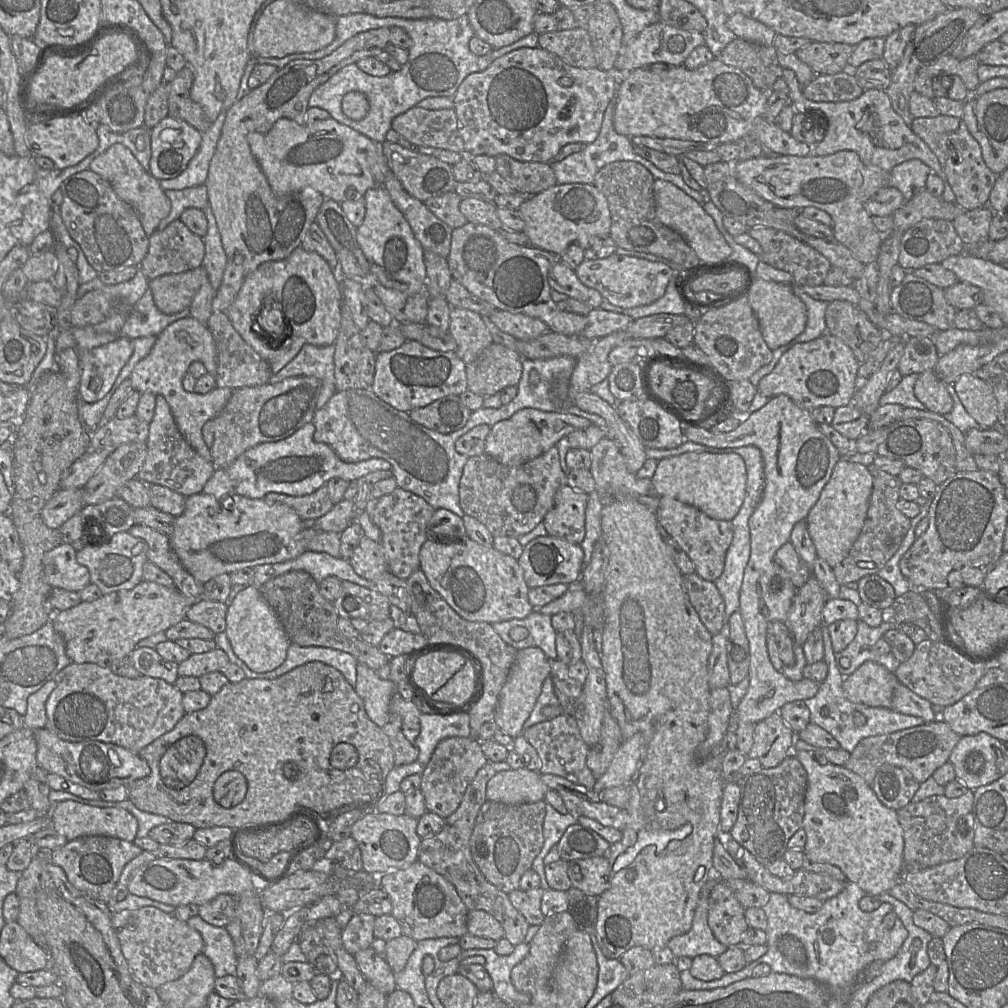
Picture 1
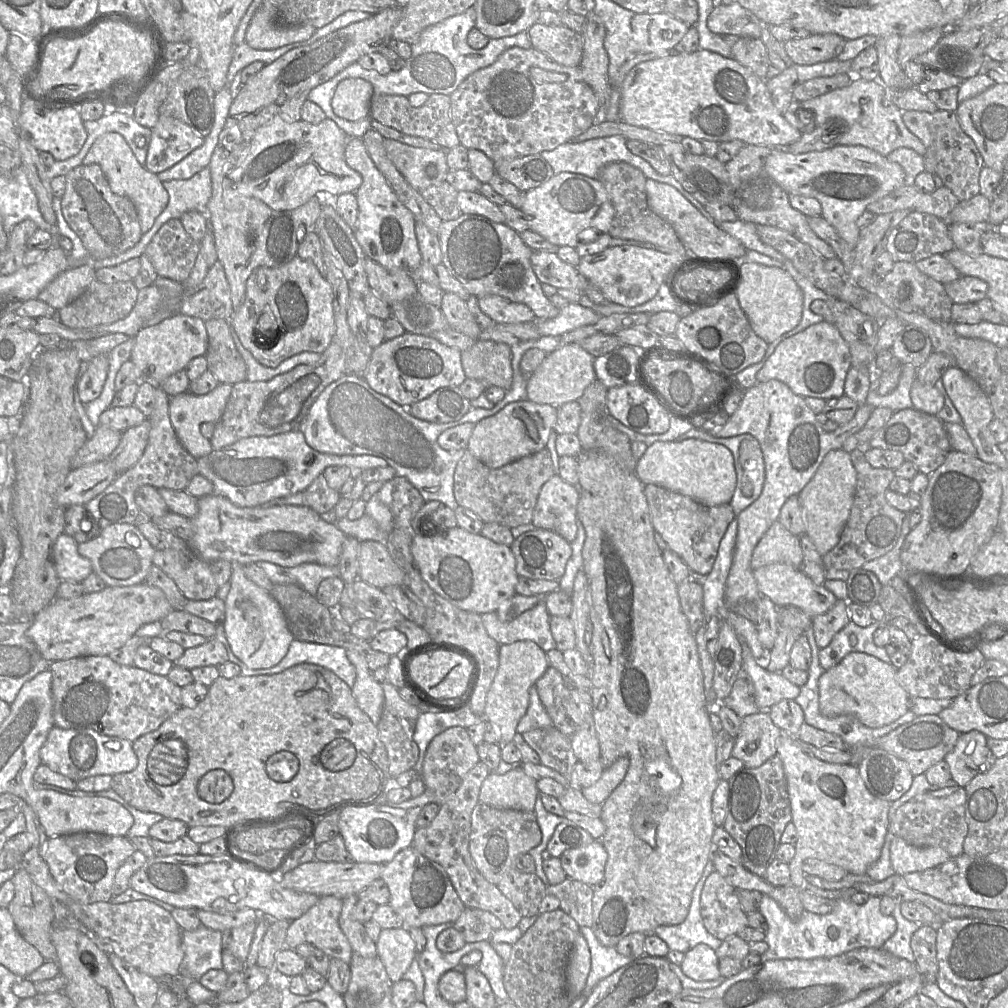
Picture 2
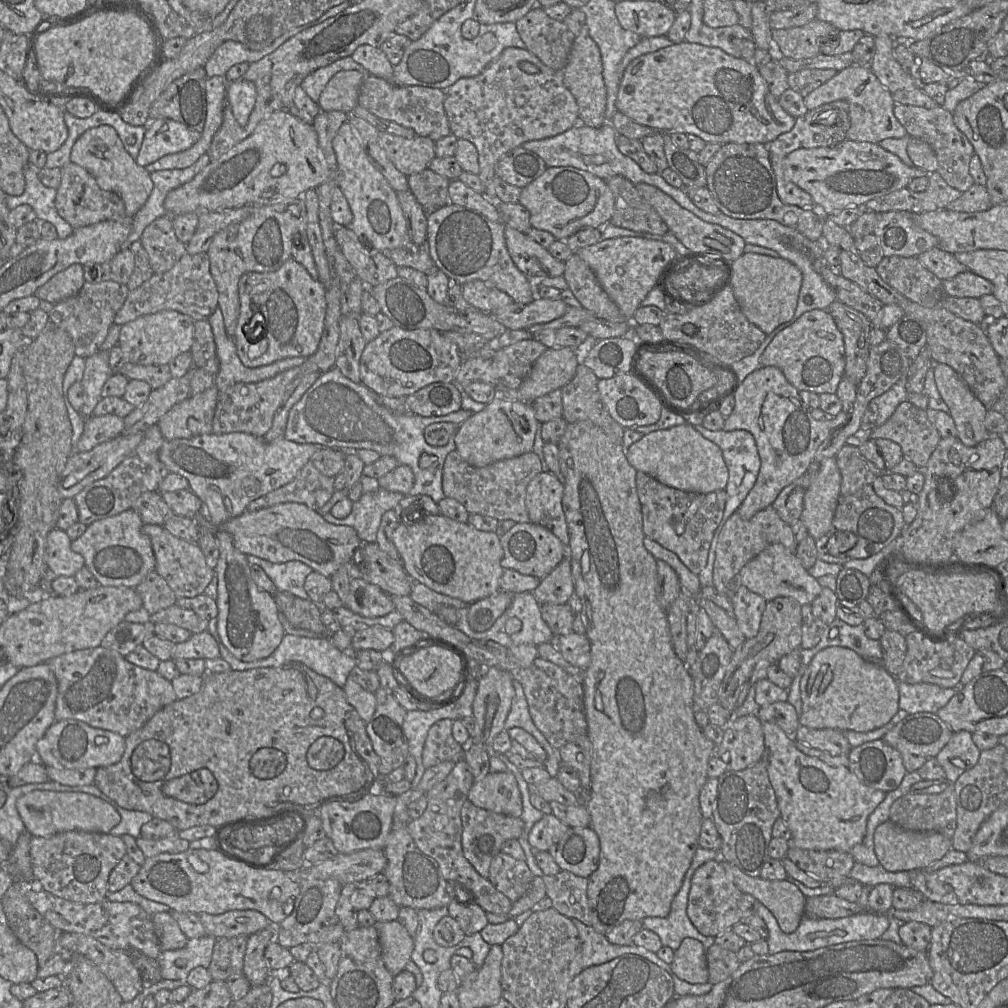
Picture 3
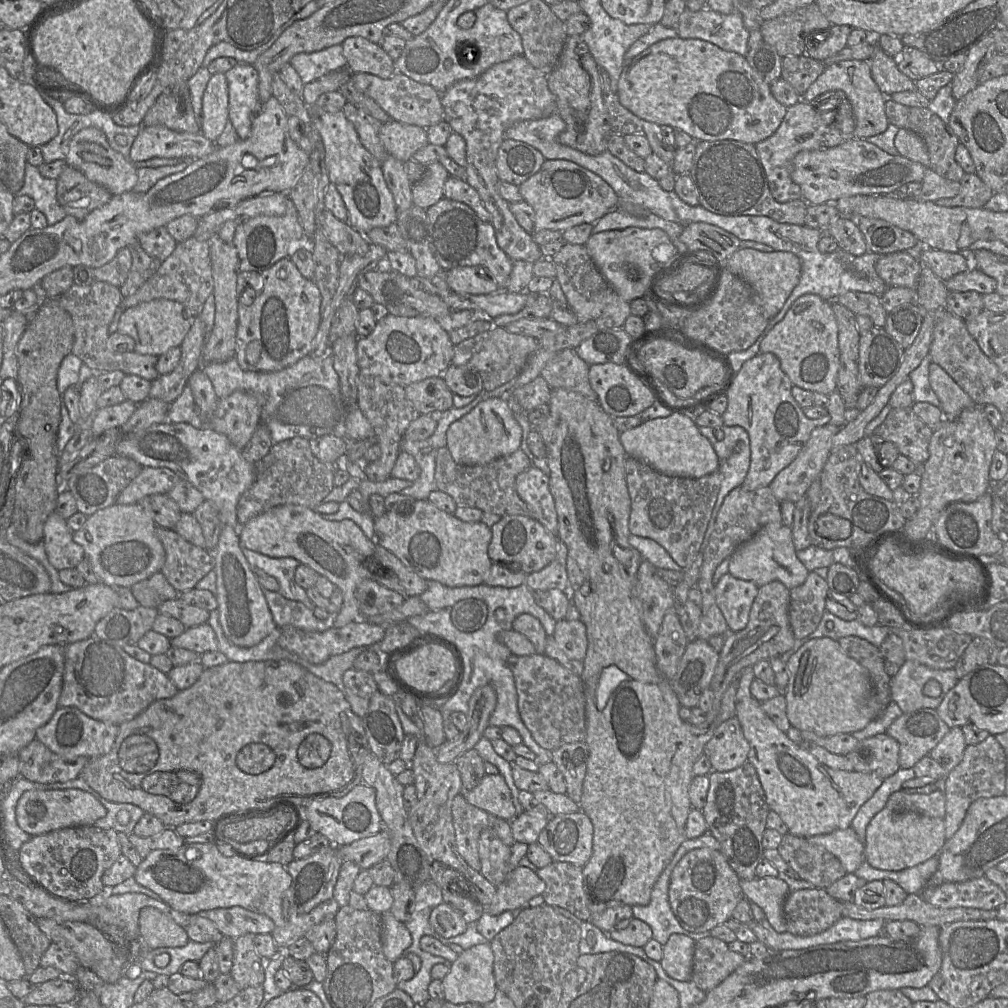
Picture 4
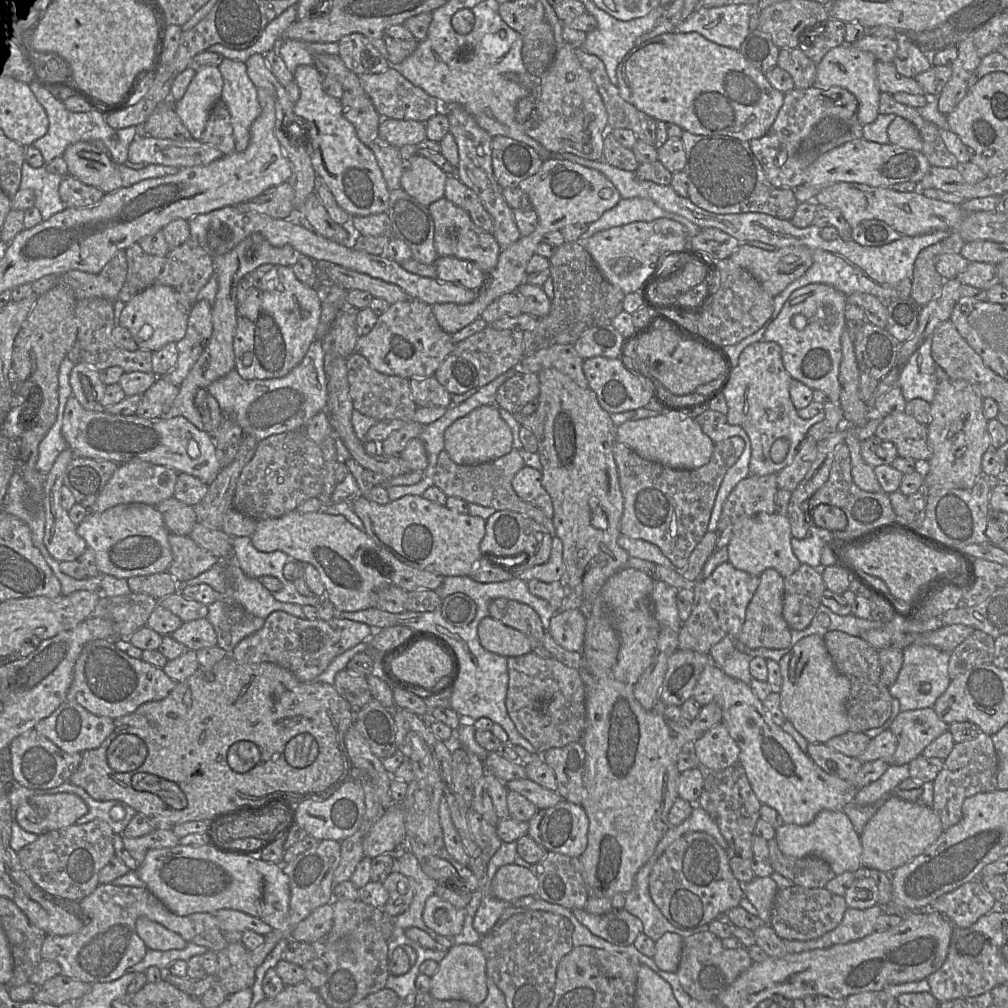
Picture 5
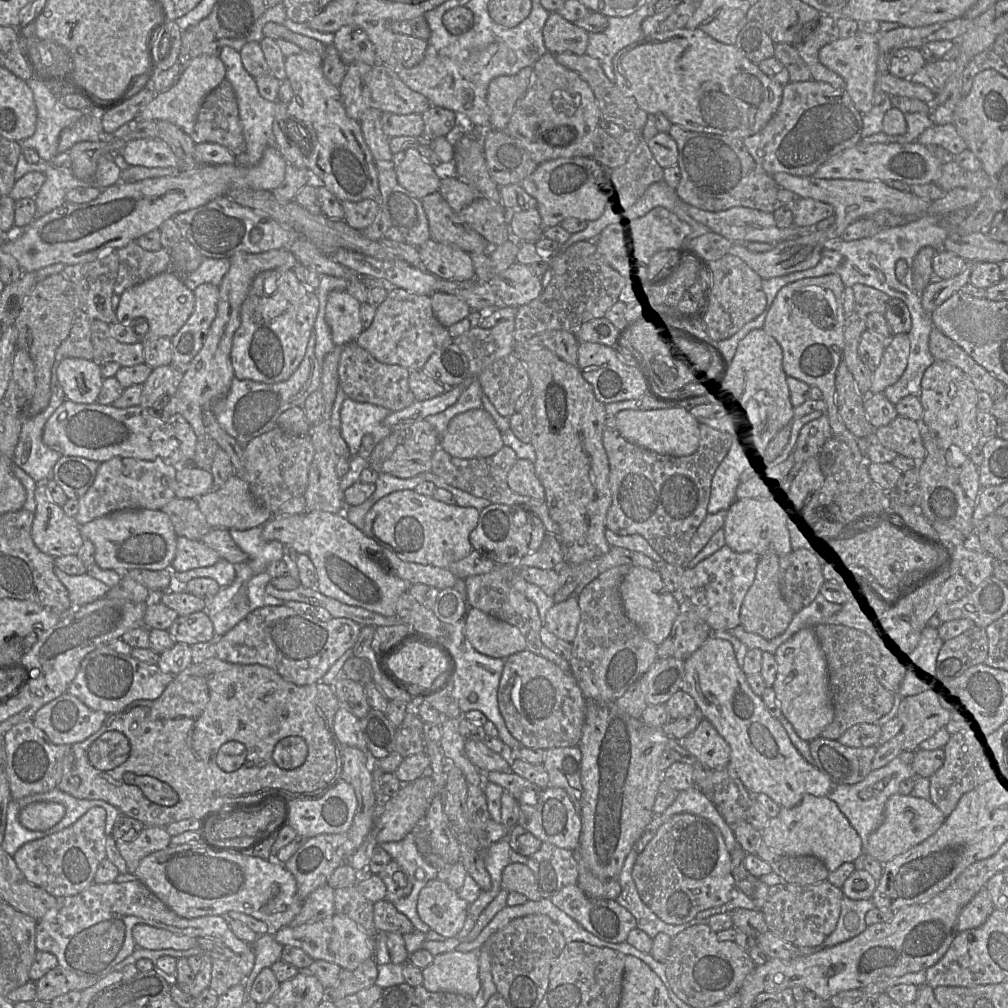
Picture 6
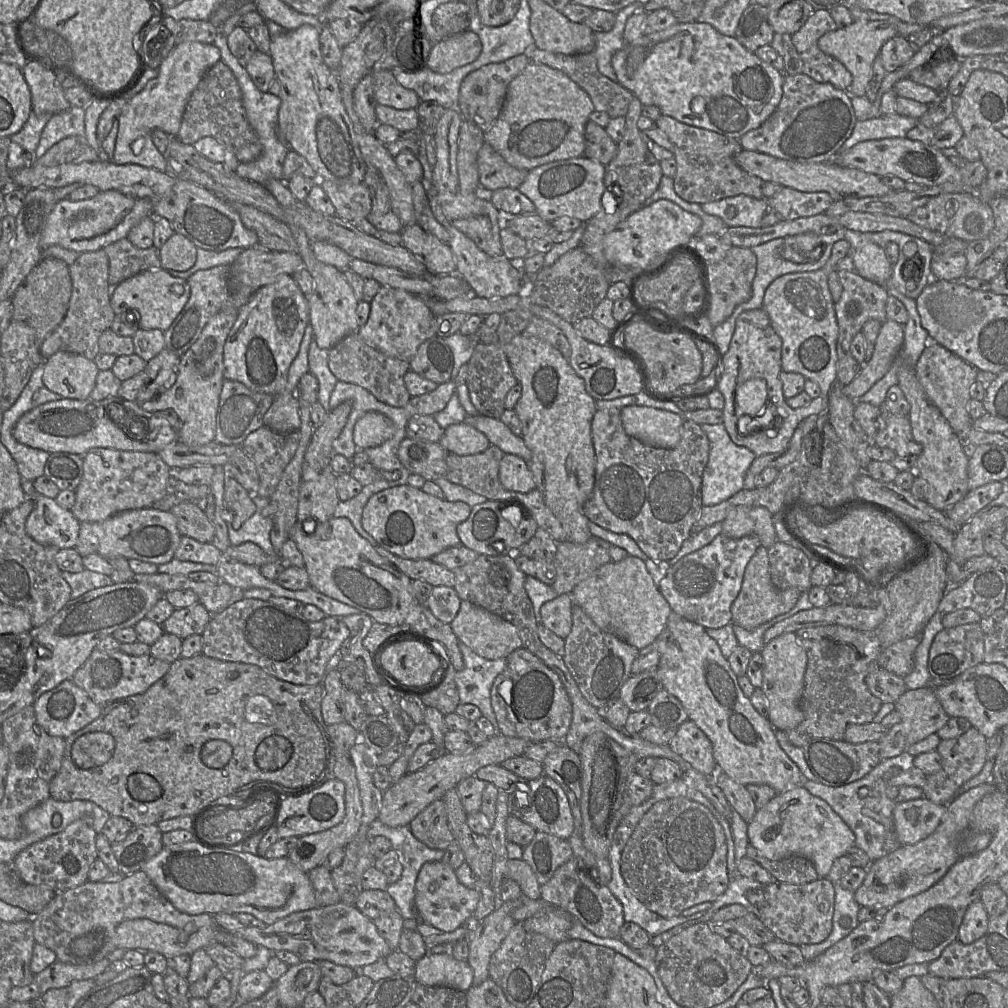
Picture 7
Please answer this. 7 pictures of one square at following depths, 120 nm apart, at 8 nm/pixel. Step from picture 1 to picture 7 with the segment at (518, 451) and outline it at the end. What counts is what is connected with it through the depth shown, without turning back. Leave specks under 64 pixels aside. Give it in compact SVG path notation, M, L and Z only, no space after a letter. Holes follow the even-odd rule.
M464 422L446 428L439 443L449 454L458 456L479 454L491 446L482 432Z

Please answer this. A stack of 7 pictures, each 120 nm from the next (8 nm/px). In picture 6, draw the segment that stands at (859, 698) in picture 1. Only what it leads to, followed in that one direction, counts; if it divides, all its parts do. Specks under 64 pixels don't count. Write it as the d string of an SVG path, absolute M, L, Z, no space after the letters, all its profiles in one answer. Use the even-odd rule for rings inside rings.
M801 629L781 644L773 655L777 671L772 689L781 713L792 725L798 737L810 743L819 738L834 719L826 660L814 629Z

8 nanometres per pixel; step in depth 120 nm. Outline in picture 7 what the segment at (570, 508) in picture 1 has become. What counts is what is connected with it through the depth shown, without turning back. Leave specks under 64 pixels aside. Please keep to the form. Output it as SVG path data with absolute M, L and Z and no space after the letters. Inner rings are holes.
M505 454L499 464L499 480L509 491L527 493L536 488L530 464L523 458Z

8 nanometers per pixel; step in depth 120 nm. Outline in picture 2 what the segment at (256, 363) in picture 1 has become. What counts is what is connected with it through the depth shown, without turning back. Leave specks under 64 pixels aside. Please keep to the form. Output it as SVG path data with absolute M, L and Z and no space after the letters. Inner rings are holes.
M210 319L205 321L208 349L205 354L207 370L219 384L231 384L246 380L247 366L237 350L230 321Z

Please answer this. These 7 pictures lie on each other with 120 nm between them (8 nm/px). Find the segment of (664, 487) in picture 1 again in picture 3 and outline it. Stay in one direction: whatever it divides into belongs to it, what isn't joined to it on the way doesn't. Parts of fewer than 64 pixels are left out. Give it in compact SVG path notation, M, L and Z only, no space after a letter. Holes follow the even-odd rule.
M687 422L643 435L625 449L625 455L635 470L666 486L689 493L707 494L725 490L729 478L721 449Z

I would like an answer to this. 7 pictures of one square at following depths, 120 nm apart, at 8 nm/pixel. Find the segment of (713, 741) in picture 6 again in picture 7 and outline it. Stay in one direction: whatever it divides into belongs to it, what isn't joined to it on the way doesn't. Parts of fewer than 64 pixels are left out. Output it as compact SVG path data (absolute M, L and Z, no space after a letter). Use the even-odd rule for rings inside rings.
M693 721L678 726L668 746L699 772L715 776L718 771L712 743Z

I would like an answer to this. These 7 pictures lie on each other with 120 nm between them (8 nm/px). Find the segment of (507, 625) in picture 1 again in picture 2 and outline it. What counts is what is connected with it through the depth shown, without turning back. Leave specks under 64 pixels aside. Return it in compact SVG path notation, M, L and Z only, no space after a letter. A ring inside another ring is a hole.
M542 601L510 622L501 621L496 612L480 616L489 636L500 645L533 641L545 652L556 648L550 629L550 615Z

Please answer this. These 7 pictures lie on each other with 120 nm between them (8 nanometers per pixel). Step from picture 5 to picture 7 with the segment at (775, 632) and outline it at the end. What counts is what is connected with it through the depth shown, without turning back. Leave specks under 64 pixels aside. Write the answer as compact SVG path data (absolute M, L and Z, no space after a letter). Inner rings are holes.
M760 545L745 568L741 590L732 603L732 623L746 630L754 630L790 611L798 601L800 594L801 592L796 588L780 590L774 586L769 569L768 549Z

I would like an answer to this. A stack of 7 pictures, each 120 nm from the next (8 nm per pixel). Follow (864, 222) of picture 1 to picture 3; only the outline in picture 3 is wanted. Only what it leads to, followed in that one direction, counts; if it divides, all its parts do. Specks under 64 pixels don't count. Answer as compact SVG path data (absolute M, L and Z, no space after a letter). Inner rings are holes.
M845 139L829 147L799 148L783 160L785 176L813 198L812 210L822 217L846 207L858 207L869 200L907 187L913 178L929 175L924 170L907 166L897 155L880 145Z

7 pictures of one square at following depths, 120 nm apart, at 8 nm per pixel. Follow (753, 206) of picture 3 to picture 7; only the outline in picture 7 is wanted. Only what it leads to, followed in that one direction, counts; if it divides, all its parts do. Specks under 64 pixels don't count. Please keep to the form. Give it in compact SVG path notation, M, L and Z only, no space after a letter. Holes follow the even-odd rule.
M661 115L655 125L666 135L674 147L677 171L674 190L683 200L705 204L737 195L763 199L764 181L742 170L735 162L735 156L743 150L739 139L733 139L716 132L697 128Z

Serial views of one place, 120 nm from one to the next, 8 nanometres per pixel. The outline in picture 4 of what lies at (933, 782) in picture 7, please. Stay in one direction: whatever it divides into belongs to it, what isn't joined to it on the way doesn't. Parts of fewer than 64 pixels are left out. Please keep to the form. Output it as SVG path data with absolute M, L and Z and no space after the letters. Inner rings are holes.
M994 735L982 742L967 745L962 760L944 779L946 813L944 817L946 840L960 828L970 804L979 798L1005 795L1007 758L1003 747Z

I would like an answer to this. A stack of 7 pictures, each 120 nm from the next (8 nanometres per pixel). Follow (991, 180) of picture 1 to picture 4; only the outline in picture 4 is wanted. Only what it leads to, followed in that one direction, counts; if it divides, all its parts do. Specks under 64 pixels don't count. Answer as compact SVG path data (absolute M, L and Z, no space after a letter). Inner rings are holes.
M890 98L885 100L885 112L890 124L910 130L919 135L928 150L929 166L938 175L951 181L961 182L965 172L955 160L956 148L960 141L949 125L927 107L909 107L899 104Z

